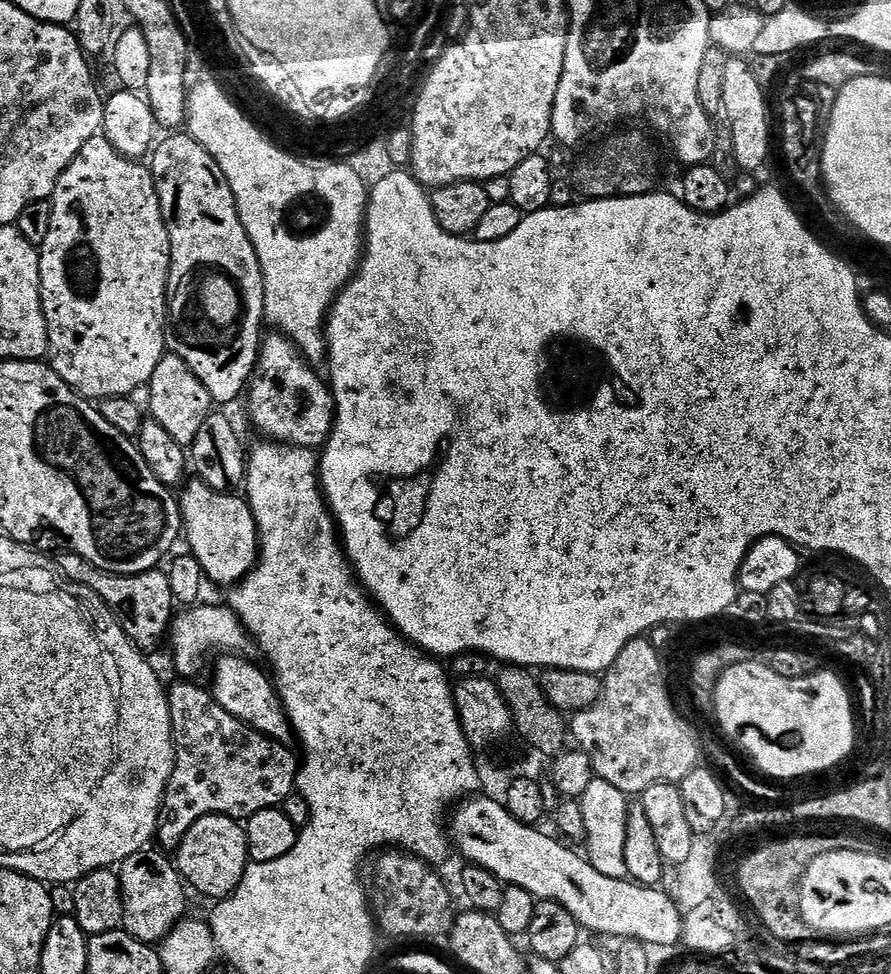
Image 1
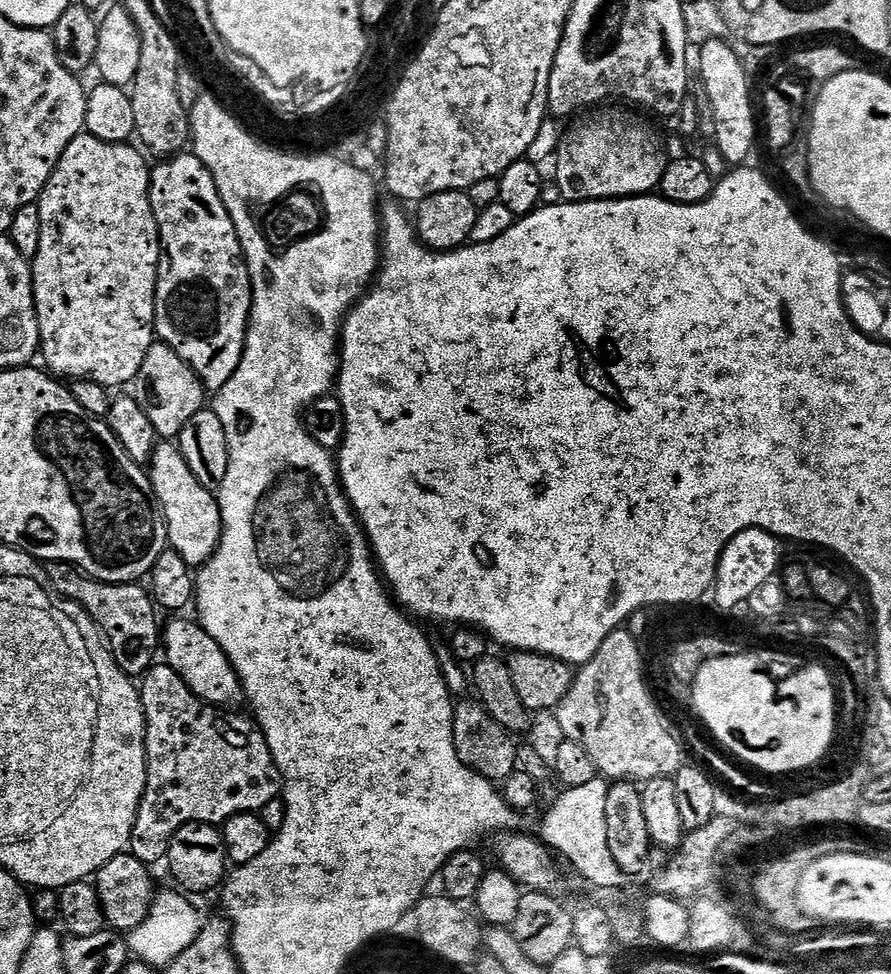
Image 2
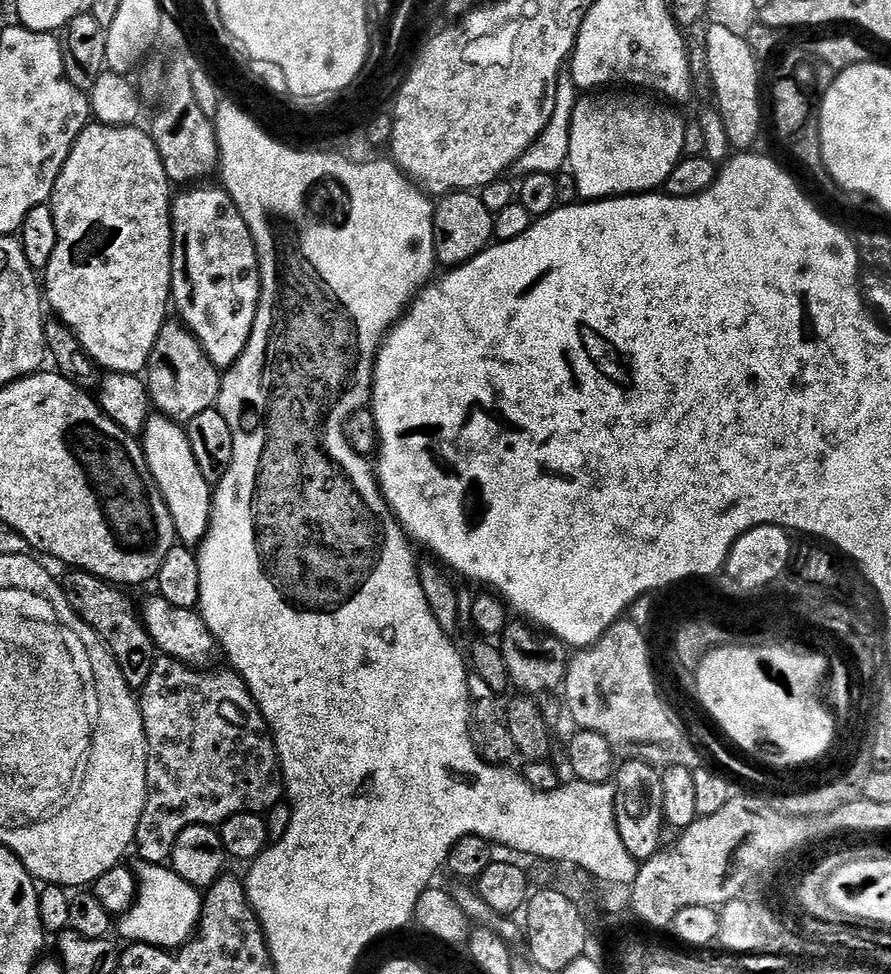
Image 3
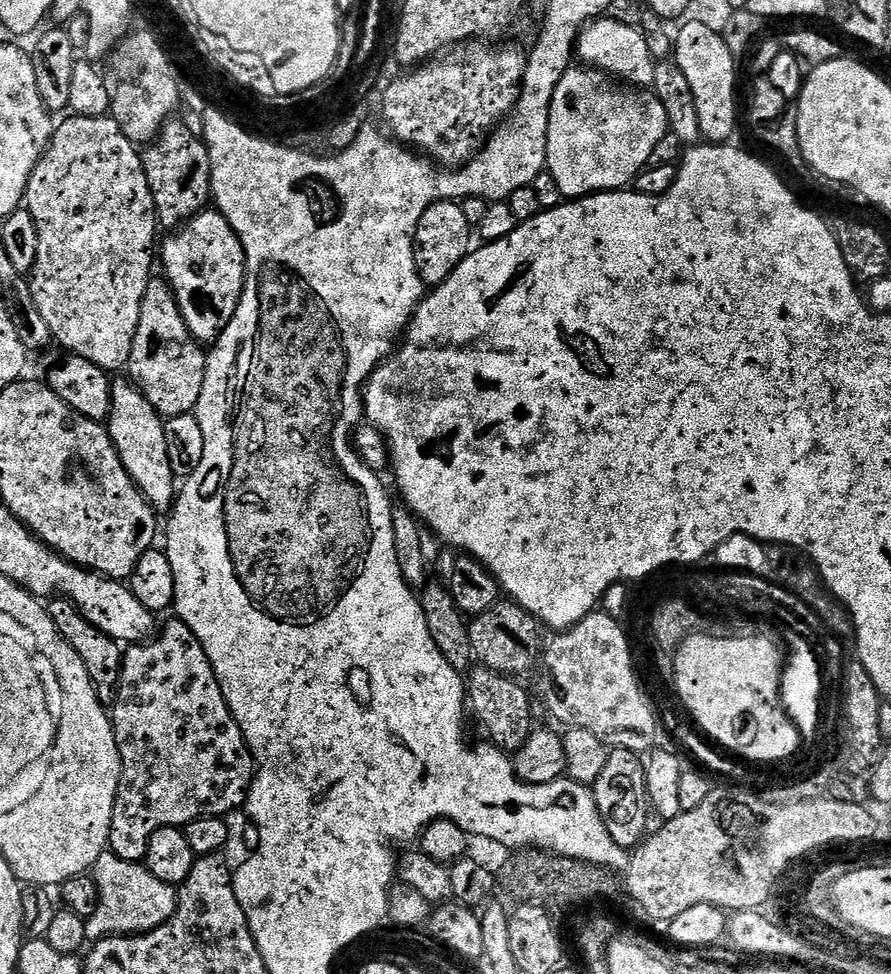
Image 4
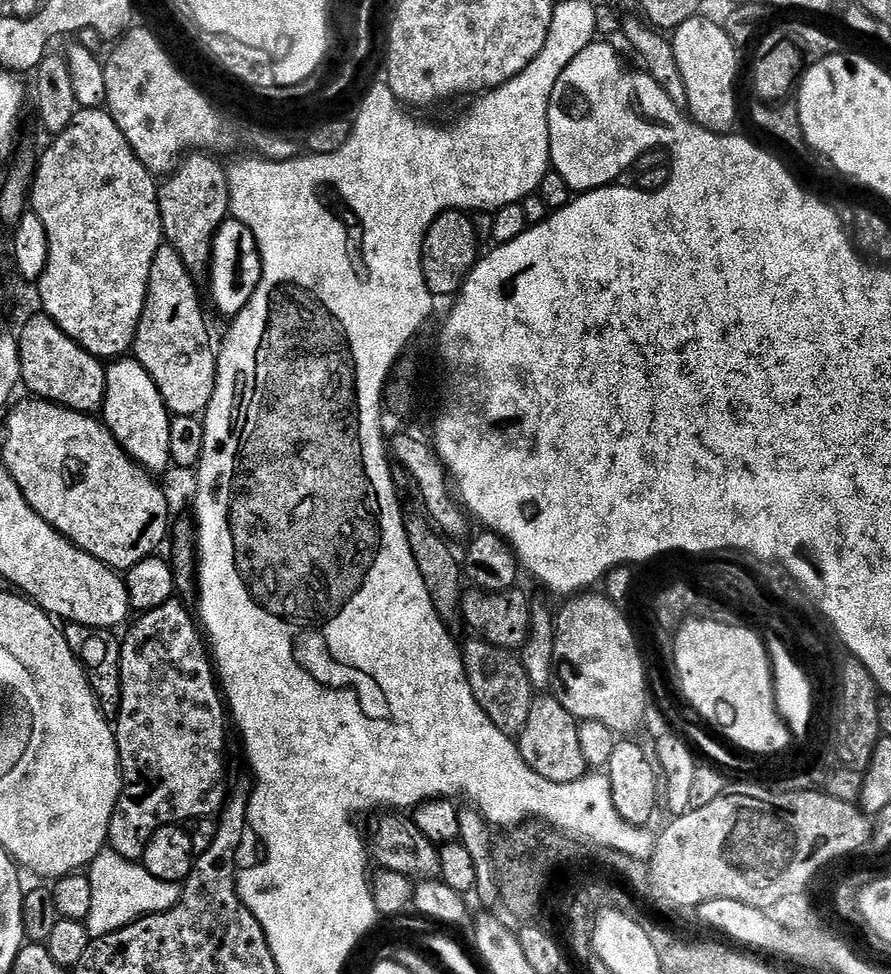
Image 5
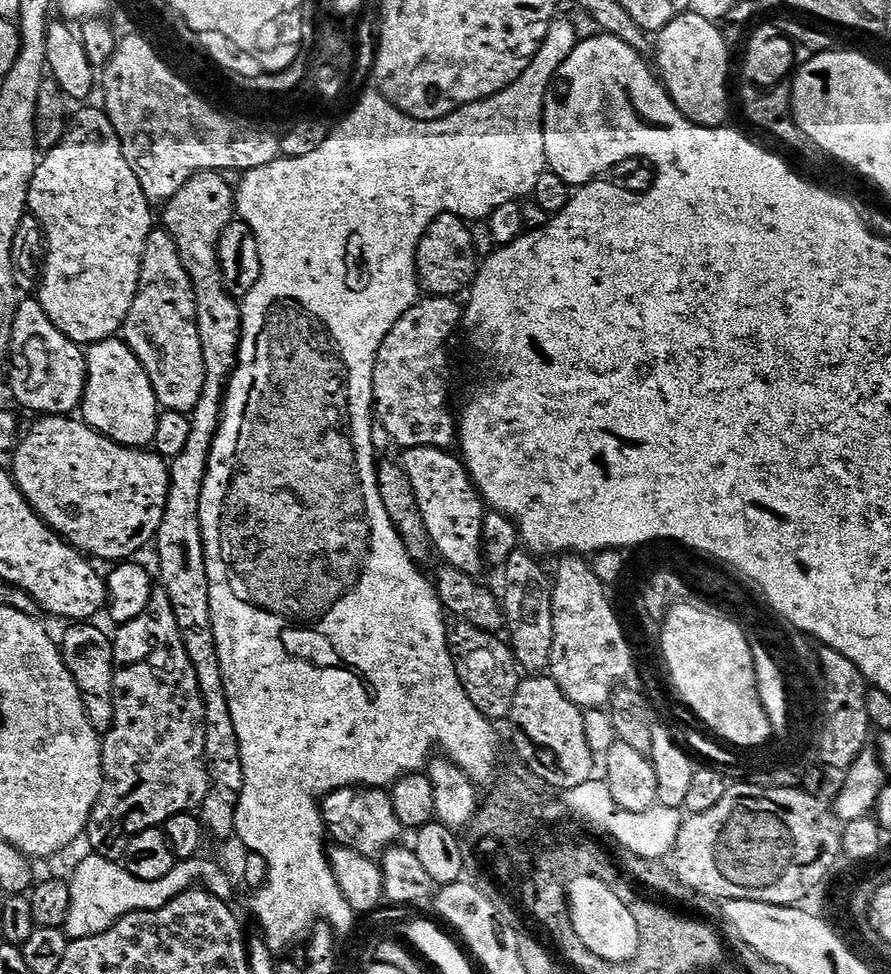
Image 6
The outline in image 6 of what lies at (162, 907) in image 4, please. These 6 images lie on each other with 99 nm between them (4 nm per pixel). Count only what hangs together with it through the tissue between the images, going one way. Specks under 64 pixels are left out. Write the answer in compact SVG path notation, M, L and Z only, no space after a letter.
M88 854L88 857L70 876L70 918L66 932L72 940L81 940L94 934L102 934L107 928L113 928L122 917L132 912L149 912L169 904L183 892L193 891L199 886L220 900L231 901L232 880L212 860L195 858L177 862L170 874L158 881L143 881L127 871L123 863L107 860L105 856Z

